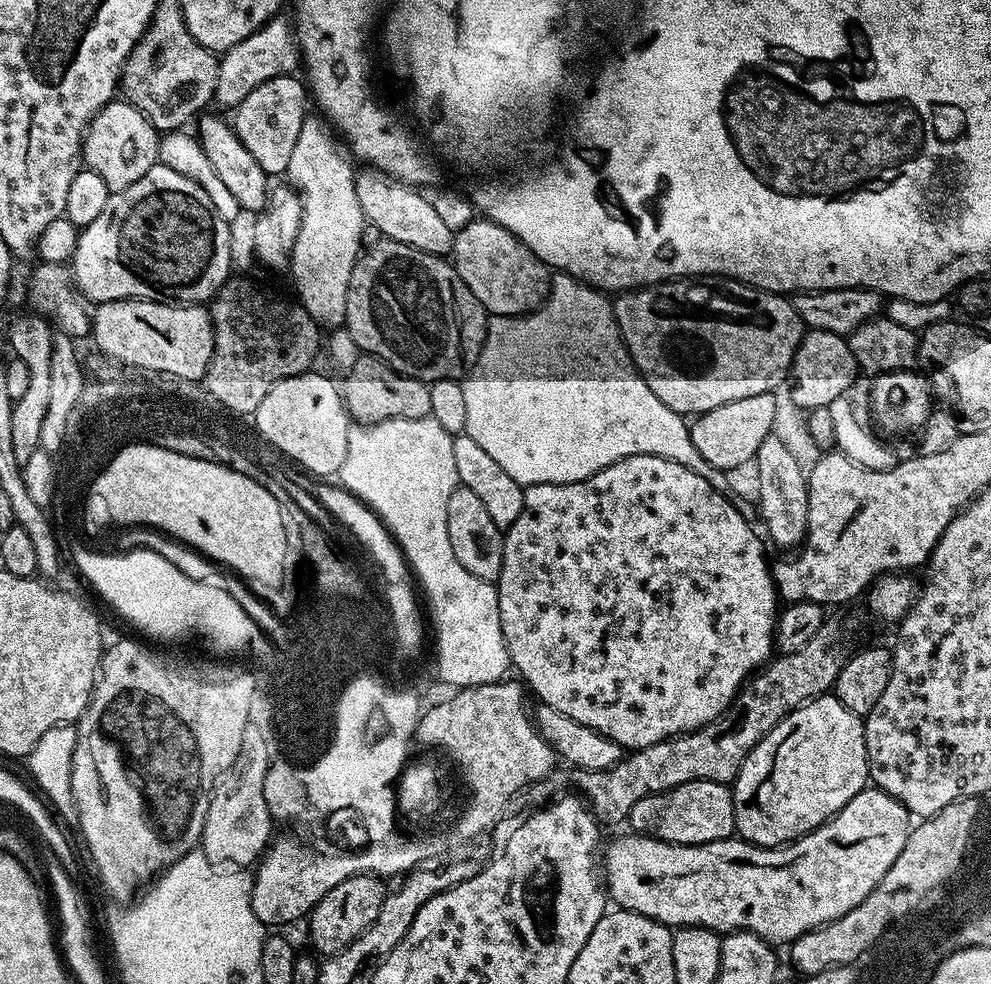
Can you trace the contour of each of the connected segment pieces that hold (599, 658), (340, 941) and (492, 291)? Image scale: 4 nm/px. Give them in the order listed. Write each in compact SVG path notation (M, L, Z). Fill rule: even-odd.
M650 454L622 458L622 462L614 462L614 466L598 470L598 474L582 482L529 484L525 487L522 514L518 514L514 526L504 532L502 570L495 586L511 667L520 671L519 679L530 692L532 687L539 703L554 706L554 710L574 718L574 722L582 722L582 726L598 730L598 734L618 742L625 750L649 748L672 736L683 736L724 714L749 677L773 659L778 615L778 593L770 560L764 557L765 541L728 498L710 486L702 474L694 474L694 470L670 458Z
M371 874L351 876L338 882L334 890L327 892L312 907L312 911L306 917L306 925L308 924L308 936L312 939L313 946L317 948L315 951L321 957L333 956L346 946L350 946L350 942L354 942L358 934L365 932L370 922L374 922L374 918L378 918L378 910L382 910L382 902L386 895L384 884L385 881L381 877Z
M475 218L456 232L451 263L470 294L492 316L526 316L548 299L550 270L510 230L487 218Z

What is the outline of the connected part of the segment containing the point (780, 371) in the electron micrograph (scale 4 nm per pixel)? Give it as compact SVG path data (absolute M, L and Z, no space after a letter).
M681 278L669 280L662 284L649 284L639 290L625 290L615 297L612 309L618 322L618 330L624 339L626 350L634 362L636 369L642 374L646 386L654 390L659 400L666 402L670 410L680 413L685 418L695 418L701 412L709 412L718 406L726 406L726 402L738 402L738 398L750 398L753 394L775 393L780 383L790 376L792 359L805 334L805 326L796 313L795 303L791 299L775 292L762 292L751 284L741 284L738 280L727 278Z

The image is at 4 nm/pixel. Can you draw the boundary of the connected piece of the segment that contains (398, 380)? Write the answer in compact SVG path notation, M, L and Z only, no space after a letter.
M367 354L357 355L356 361L352 363L351 368L347 369L346 376L348 378L345 380L344 384L342 382L342 395L344 397L344 406L348 410L348 415L351 417L356 424L377 424L378 422L386 422L387 420L397 420L398 418L422 418L423 416L431 416L432 411L430 410L430 390L428 389L428 384L422 380L415 380L409 376L403 376L400 372L395 372L389 364L383 364L378 357L369 356Z

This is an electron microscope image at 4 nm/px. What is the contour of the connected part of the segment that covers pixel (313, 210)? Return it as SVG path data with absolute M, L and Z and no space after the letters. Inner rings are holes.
M305 115L286 173L287 183L295 189L301 200L301 228L291 253L290 273L292 272L292 280L296 283L296 292L300 295L297 296L298 302L308 311L310 318L325 329L336 330L346 318L346 290L350 286L350 274L362 252L360 239L364 236L366 224L358 206L356 177L354 167L352 168L354 162L349 149L344 146L338 148L327 123L319 115L316 116Z

